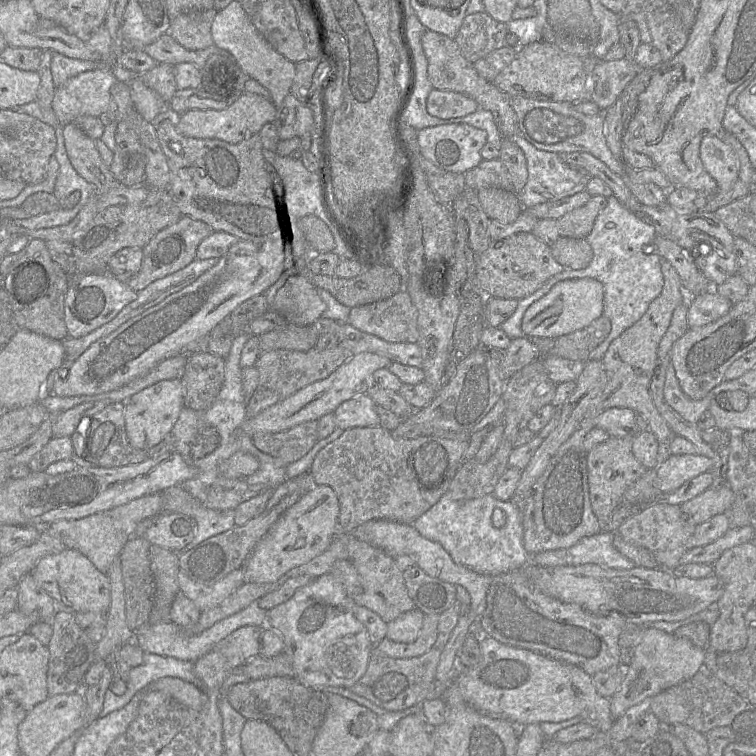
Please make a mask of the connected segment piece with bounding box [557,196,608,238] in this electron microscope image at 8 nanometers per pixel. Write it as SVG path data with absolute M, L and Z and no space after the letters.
M593 196L583 206L574 209L557 220L560 237L586 238L593 229L598 214L607 206L604 196Z

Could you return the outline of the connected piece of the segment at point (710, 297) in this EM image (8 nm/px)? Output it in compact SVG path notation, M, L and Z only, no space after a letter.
M711 288L688 300L688 325L694 328L714 322L725 315L731 306L732 303L727 298Z

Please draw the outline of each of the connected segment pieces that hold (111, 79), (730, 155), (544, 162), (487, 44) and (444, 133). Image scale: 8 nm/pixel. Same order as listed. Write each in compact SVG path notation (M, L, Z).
M94 69L69 78L56 88L52 108L59 126L74 123L78 116L107 118L112 85L118 81L109 69Z
M705 136L700 143L700 158L705 170L717 182L719 191L727 192L739 180L740 162L735 151L717 136Z
M520 134L516 135L513 141L523 151L527 161L528 177L519 195L520 203L525 209L537 204L560 200L585 190L586 184L592 177L591 175L586 173L586 176L583 176L577 173L561 159L560 154L537 149Z
M486 12L467 14L454 38L462 55L471 63L504 47L508 34L506 23L498 22Z
M448 124L418 130L417 144L420 154L445 171L465 173L481 161L481 149L487 143L486 131L468 124Z

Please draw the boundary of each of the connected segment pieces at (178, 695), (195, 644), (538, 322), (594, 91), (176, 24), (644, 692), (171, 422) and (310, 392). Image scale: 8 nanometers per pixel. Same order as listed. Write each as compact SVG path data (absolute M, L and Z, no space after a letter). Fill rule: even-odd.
M175 677L161 678L152 683L147 690L164 692L193 710L201 710L207 702L207 695L194 683Z
M253 601L243 610L218 621L212 627L197 635L186 634L184 630L171 621L148 620L133 632L131 643L138 644L144 653L152 653L166 657L173 657L179 660L195 662L240 627L257 626L266 628L267 613L267 610L259 607L258 601Z
M580 278L561 281L525 311L521 328L526 337L557 339L581 330L603 316L604 290L600 281Z
M625 58L598 61L586 80L587 100L605 112L618 100L639 70L634 61Z
M215 8L185 11L175 17L169 34L189 50L203 50L214 45L211 27L217 14Z
M644 627L638 640L631 663L624 669L620 688L610 698L611 716L614 720L622 717L632 706L649 697L654 697L663 690L678 685L692 678L704 664L706 650L695 646L691 641L674 634Z
M181 378L159 381L124 401L125 428L131 446L144 451L159 444L169 435L179 418L183 404Z
M376 353L355 354L327 378L307 385L284 400L264 409L255 417L245 419L239 433L252 437L256 433L278 433L307 421L318 421L322 416L333 413L343 402L368 394L374 386L374 372L380 368L387 368L391 362L389 358Z

